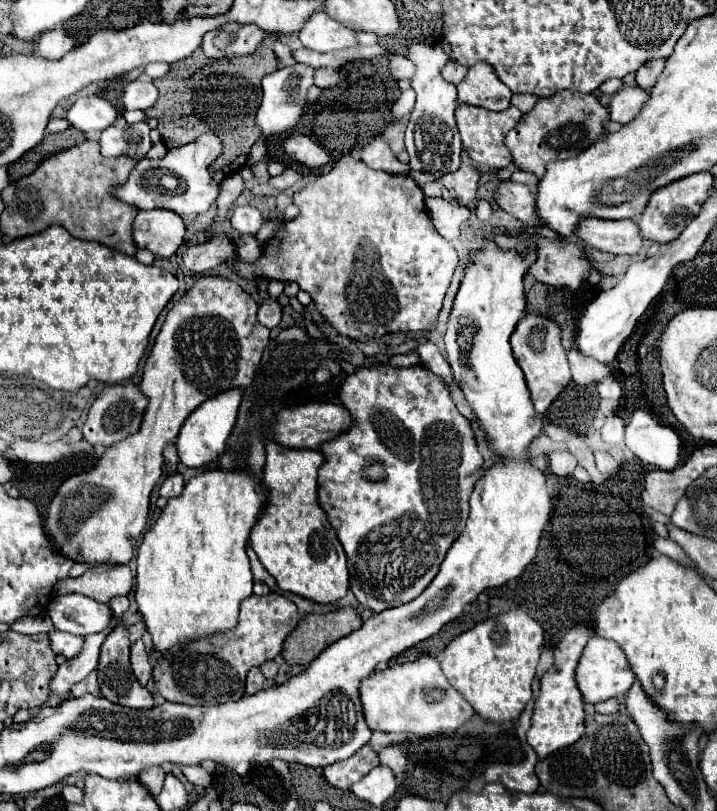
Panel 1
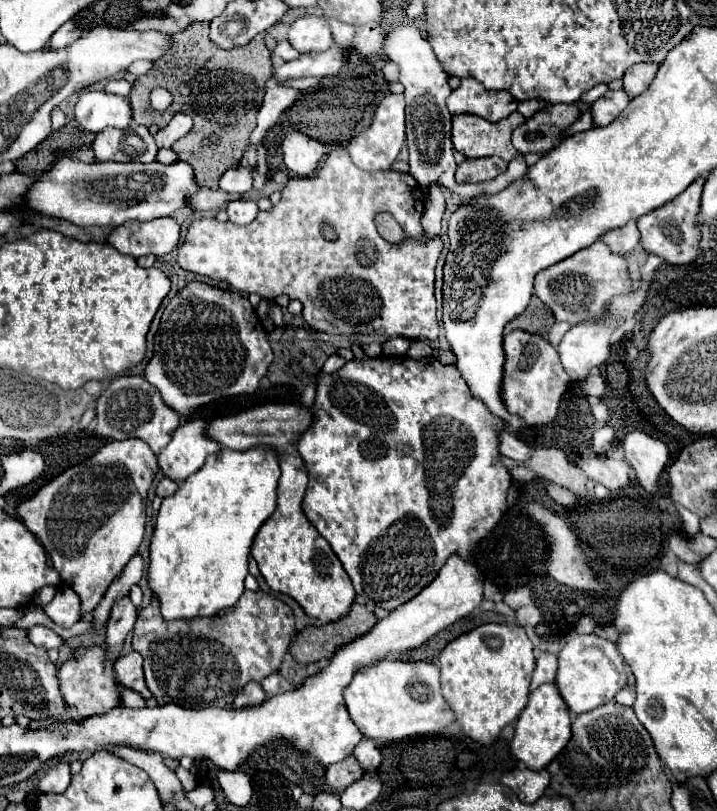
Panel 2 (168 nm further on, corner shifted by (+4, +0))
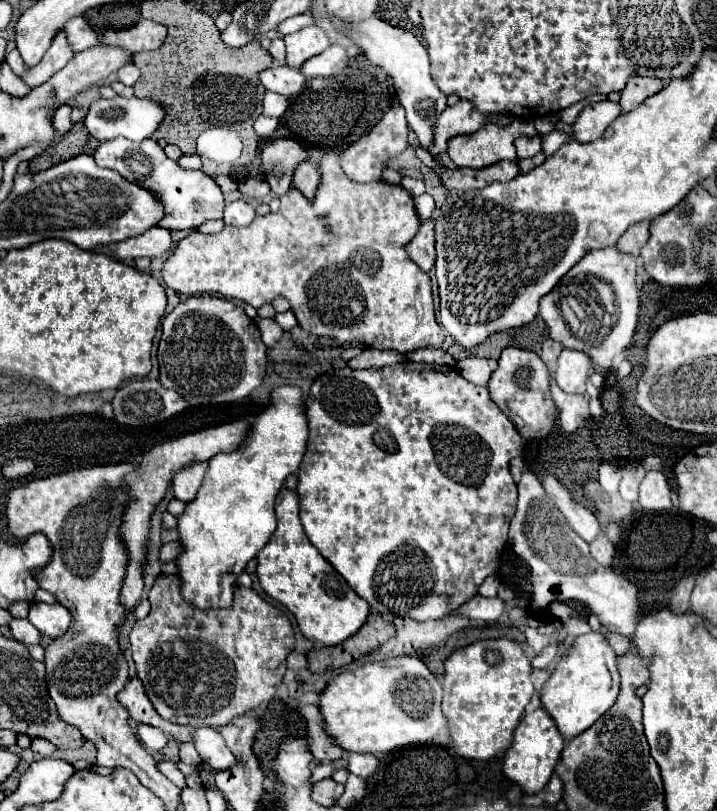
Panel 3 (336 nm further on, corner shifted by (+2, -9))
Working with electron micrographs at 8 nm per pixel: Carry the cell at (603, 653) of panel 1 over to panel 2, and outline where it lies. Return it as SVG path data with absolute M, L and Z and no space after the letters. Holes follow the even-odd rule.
M571 631L567 635L567 643L559 653L559 671L555 677L555 683L559 687L559 693L563 695L565 703L573 713L585 713L591 711L615 697L617 691L621 691L627 685L627 673L625 673L625 661L617 653L615 645L607 639L601 639L595 633L589 635L577 635Z

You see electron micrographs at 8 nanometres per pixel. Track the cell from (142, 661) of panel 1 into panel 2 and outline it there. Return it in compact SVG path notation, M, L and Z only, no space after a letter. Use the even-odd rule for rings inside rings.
M131 651L129 655L123 655L115 661L115 677L117 681L127 687L127 689L135 689L139 691L147 701L153 697L145 685L143 679L143 657L137 651Z

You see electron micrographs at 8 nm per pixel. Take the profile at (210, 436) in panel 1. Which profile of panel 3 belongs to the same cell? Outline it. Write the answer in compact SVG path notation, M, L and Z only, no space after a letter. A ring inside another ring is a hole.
M199 462L195 466L187 466L187 468L179 470L179 474L175 474L175 478L173 478L175 498L179 498L183 502L191 502L197 496L205 470L207 470L207 462Z

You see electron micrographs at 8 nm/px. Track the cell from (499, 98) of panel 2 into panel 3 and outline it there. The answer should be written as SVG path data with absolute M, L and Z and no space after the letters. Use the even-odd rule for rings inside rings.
M459 100L455 106L447 106L441 116L435 122L433 130L433 142L429 146L429 152L439 156L447 150L447 140L461 134L471 134L485 126L487 122L493 122L495 114L479 114L471 102Z

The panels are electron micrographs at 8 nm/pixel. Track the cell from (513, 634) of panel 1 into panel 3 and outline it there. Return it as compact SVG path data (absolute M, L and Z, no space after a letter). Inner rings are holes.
M507 638L479 640L475 644L459 648L447 658L443 676L443 714L449 722L451 746L459 756L471 760L491 760L511 746L513 732L523 716L525 706L529 704L535 692L529 676L531 676L531 662L525 656L521 644Z

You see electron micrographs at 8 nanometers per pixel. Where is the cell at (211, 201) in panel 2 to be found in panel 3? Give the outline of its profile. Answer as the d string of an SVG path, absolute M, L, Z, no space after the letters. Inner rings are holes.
M115 138L99 144L97 150L93 152L93 158L101 168L111 168L119 172L125 180L143 186L145 190L153 192L159 198L159 202L165 206L163 210L165 216L159 220L161 228L193 230L207 220L223 218L225 200L223 200L223 192L213 182L213 178L201 170L181 168L175 160L167 158L163 148L153 140L135 144L135 142L127 142L125 138Z

